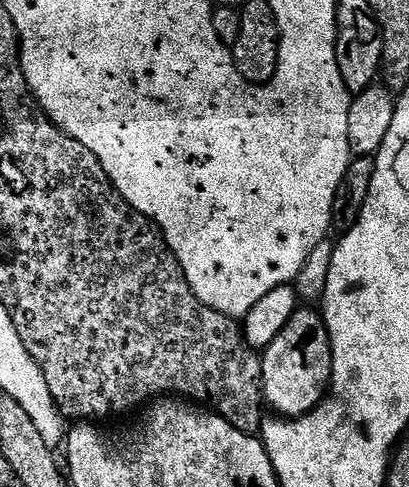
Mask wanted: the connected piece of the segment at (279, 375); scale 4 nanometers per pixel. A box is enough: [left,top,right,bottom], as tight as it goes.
[261,307,333,419]

